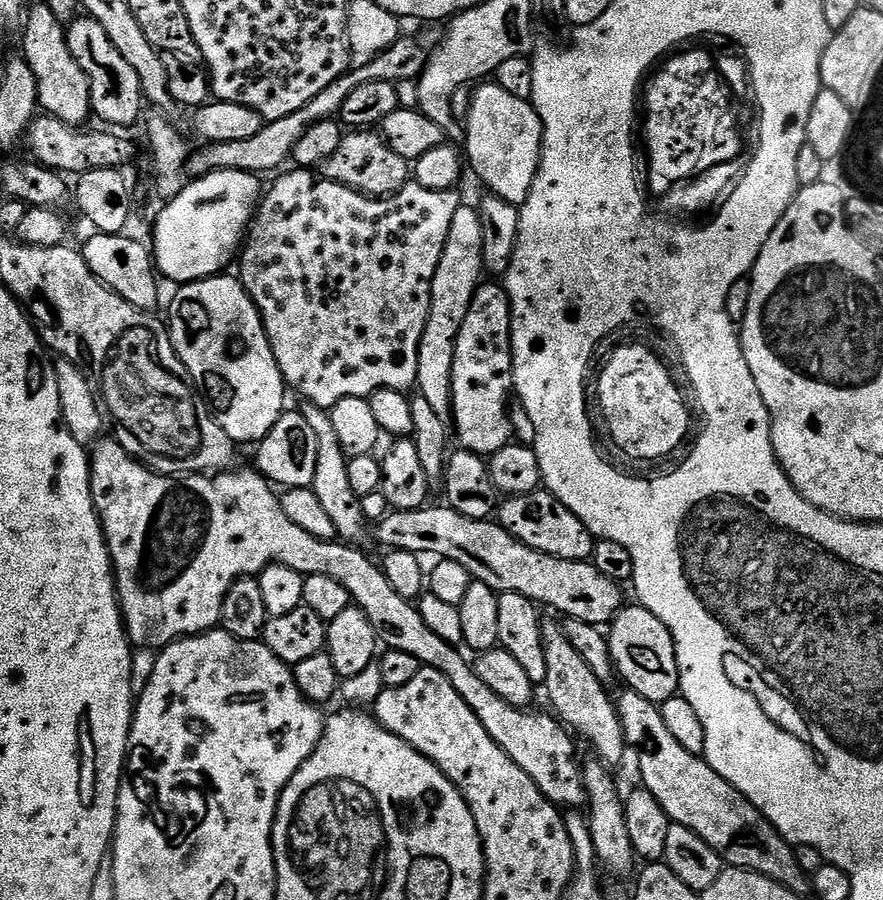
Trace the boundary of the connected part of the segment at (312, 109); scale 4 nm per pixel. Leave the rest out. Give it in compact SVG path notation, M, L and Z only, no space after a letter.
M407 38L395 40L389 48L375 56L366 66L353 67L330 83L330 86L326 86L326 90L322 90L322 94L310 98L310 102L306 102L306 106L302 106L302 110L298 110L294 114L286 114L286 118L267 121L264 128L258 130L258 134L254 134L254 138L245 138L242 142L205 143L200 146L204 148L198 149L197 152L195 149L188 157L187 175L199 178L218 170L238 170L253 174L265 174L264 172L272 171L275 173L285 167L284 163L292 160L292 151L296 149L298 138L302 138L302 134L306 134L306 130L315 126L319 120L333 119L339 113L342 102L346 102L346 98L350 98L350 94L354 90L358 90L358 86L362 86L362 82L390 82L399 85L400 80L415 81L424 72L424 64L427 61L428 52L418 41L407 40Z

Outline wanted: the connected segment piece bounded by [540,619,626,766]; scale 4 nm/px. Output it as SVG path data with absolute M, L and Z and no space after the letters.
M545 619L540 625L544 653L546 654L546 678L543 687L548 688L548 700L552 703L551 711L577 737L585 736L592 743L597 757L609 766L620 764L624 760L624 727L620 716L616 713L613 697L608 697L609 689L594 678L594 670L586 666L586 658L574 650L570 638L566 638L563 627L559 623Z

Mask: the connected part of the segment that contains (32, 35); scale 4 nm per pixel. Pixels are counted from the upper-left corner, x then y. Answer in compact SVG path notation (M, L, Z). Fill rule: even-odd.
M36 2L36 5L29 7L26 12L24 24L24 49L22 55L25 62L34 70L34 78L38 82L39 107L47 115L54 119L60 119L66 124L84 126L93 115L92 99L90 98L90 82L74 62L74 54L70 54L68 45L68 34L65 25L54 18L50 6L43 2Z

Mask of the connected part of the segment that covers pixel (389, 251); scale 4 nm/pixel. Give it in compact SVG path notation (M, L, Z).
M312 170L285 171L285 176L277 175L272 189L263 193L256 209L256 215L250 221L242 251L238 256L240 272L238 279L246 294L255 302L264 323L264 329L270 342L270 350L284 375L285 385L296 392L301 392L307 403L325 410L331 410L342 398L365 398L372 396L380 388L389 388L407 393L416 388L418 374L418 346L422 342L422 330L426 326L426 318L430 310L432 283L438 270L438 262L442 262L442 250L446 246L446 238L450 234L450 222L454 222L454 214L462 207L459 191L428 192L424 196L412 196L408 204L395 204L392 198L373 198L356 192L353 188L342 186L336 180L321 178L319 180Z

